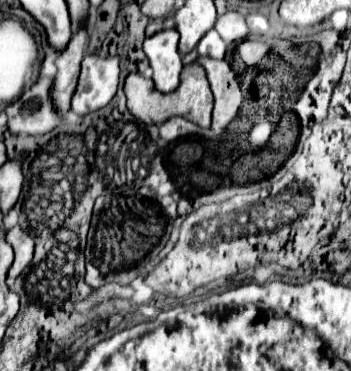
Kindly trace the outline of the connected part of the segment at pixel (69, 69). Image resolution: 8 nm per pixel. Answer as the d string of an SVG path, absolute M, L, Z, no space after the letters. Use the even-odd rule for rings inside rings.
M84 29L76 31L68 43L68 47L64 49L64 53L58 55L56 59L56 79L54 79L54 101L60 109L62 115L68 113L70 109L70 97L76 89L76 81L78 81L78 73L80 73L80 61L84 57L84 49L88 43L88 33Z

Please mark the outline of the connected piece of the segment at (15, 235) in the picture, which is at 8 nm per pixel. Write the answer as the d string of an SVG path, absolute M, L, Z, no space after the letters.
M16 225L6 233L6 241L10 243L10 247L14 249L14 255L16 255L14 263L12 263L10 271L8 271L8 279L16 279L22 273L22 269L32 261L34 239Z

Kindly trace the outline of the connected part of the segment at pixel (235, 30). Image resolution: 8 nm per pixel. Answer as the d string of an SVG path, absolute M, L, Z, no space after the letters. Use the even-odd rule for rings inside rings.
M228 11L224 15L218 17L214 29L220 33L220 37L232 45L232 43L240 43L248 37L248 25L246 25L246 19L242 13L238 11Z

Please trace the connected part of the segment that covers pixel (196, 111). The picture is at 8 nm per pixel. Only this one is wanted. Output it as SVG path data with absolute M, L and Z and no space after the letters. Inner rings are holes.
M194 61L194 63L190 63L190 65L184 67L184 73L180 77L180 85L172 93L160 93L154 87L154 81L152 79L146 79L146 77L142 77L138 73L130 73L126 77L124 91L126 91L126 97L128 97L128 111L136 119L140 119L144 123L160 125L166 119L170 119L174 115L180 115L180 117L186 117L188 121L192 121L192 123L196 123L200 127L208 127L210 125L212 91L210 91L210 85L208 85L208 77L204 73L204 67L198 61Z

